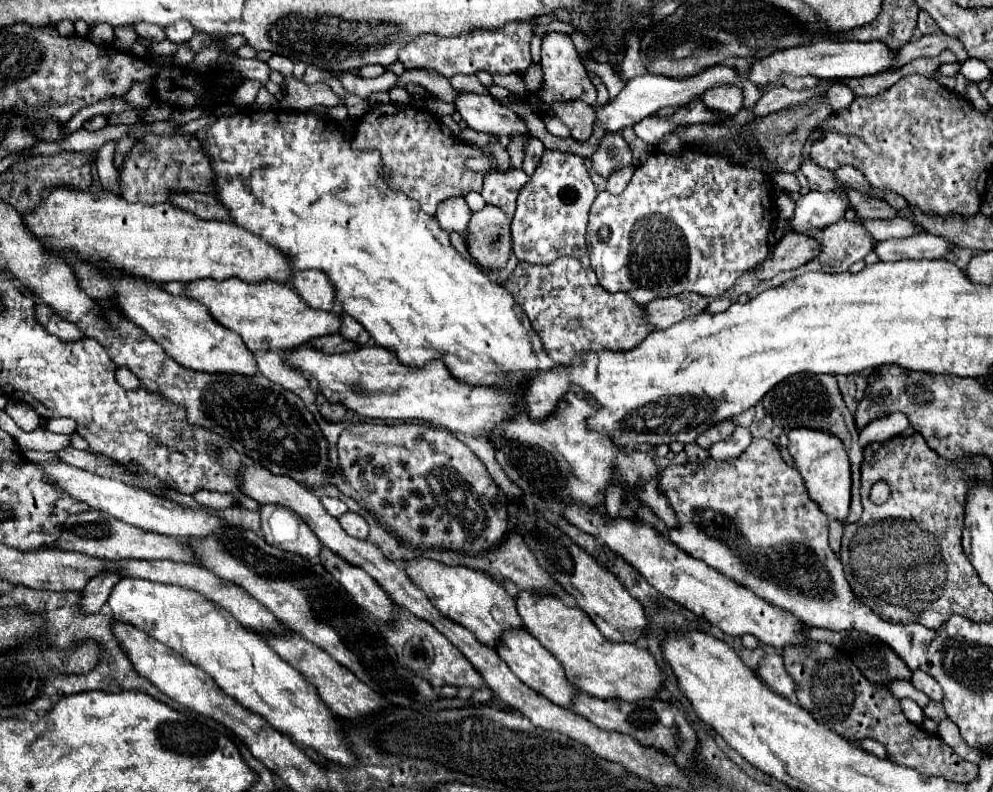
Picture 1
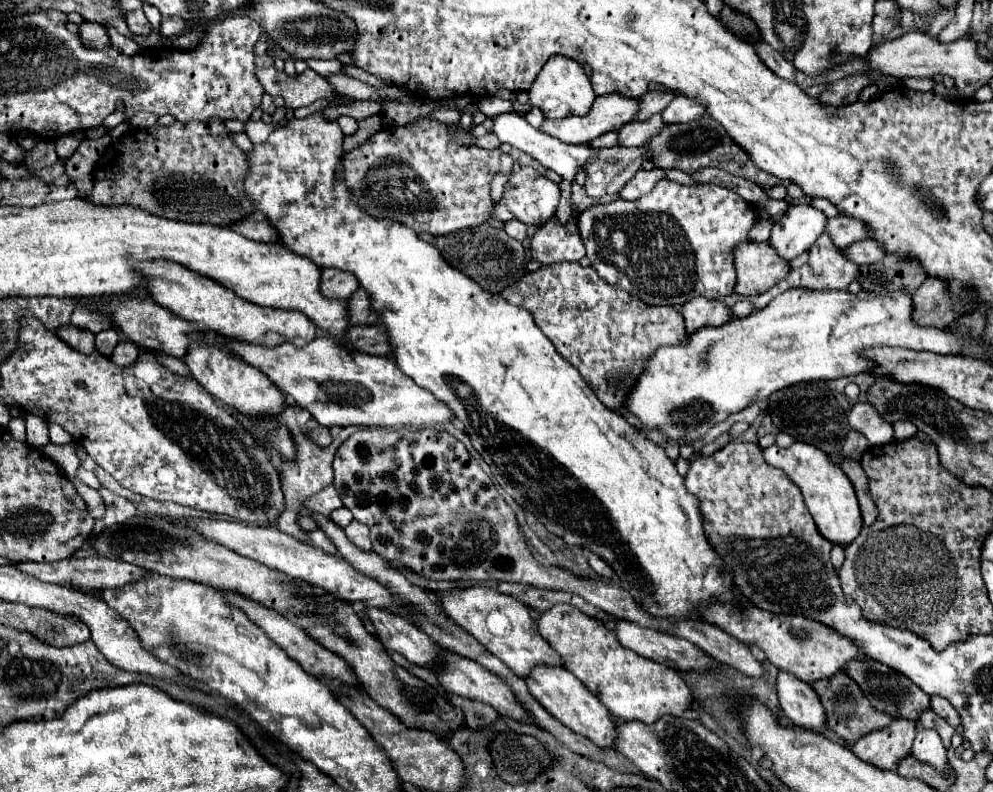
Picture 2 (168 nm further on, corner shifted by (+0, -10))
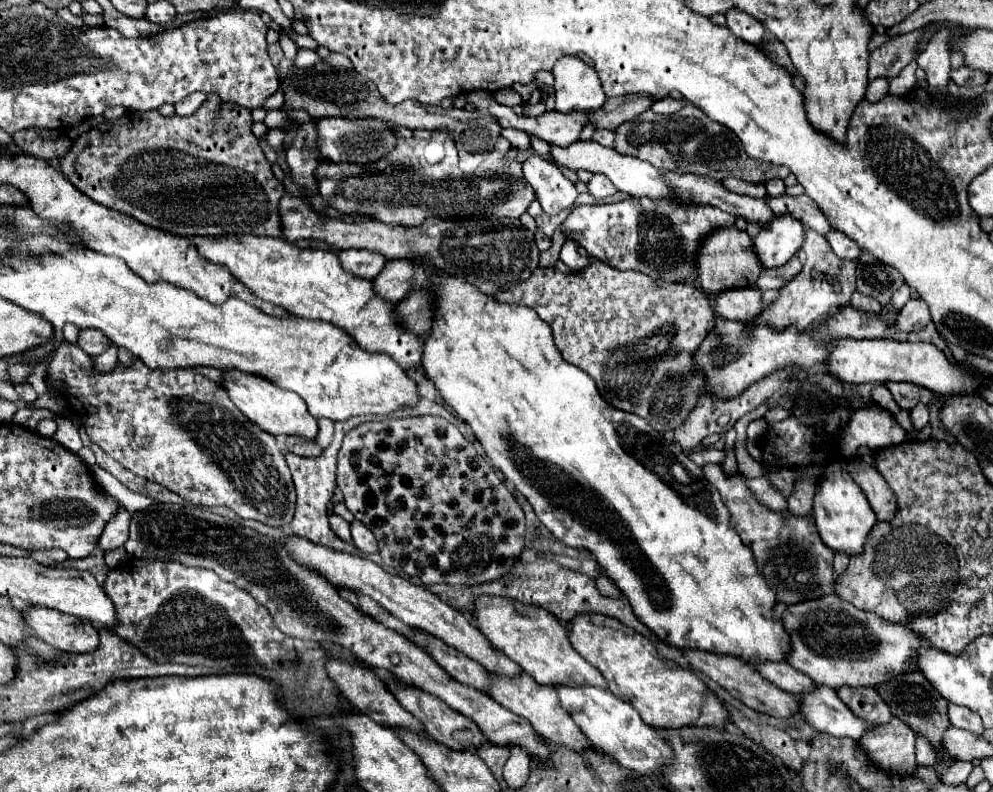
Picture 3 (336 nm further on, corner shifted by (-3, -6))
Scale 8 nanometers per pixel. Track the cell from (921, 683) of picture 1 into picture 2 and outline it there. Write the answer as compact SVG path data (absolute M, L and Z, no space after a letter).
M930 696L930 708L934 714L938 714L940 718L944 718L950 726L958 726L960 724L960 716L958 712L952 708L952 704L946 700L946 698L940 698L940 696Z

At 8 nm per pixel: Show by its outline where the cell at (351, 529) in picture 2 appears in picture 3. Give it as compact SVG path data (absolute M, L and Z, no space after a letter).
M353 522L351 524L351 534L353 534L353 542L355 542L355 546L363 552L363 554L373 554L373 552L377 552L377 540L375 540L375 536L371 534L371 530L365 526L365 524L361 524L361 522Z

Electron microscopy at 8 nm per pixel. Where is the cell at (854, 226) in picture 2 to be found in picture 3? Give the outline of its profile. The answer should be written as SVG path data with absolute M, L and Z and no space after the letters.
M805 194L801 196L767 196L767 204L769 208L779 216L779 214L791 214L793 218L799 218L799 222L803 222L805 228L817 230L819 234L827 234L831 228L831 224L827 222L827 218L823 216L823 212L819 210L819 206L807 198Z

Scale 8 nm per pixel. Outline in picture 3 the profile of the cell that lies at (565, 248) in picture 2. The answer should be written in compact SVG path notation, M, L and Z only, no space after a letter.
M567 240L567 242L563 244L563 250L561 250L561 260L563 260L571 270L583 270L583 266L589 266L595 258L591 258L591 256L583 258L583 256L579 256L579 252L577 252L577 242Z

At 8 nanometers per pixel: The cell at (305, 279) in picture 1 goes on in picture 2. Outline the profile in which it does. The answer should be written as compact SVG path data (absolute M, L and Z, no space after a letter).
M336 268L322 270L322 294L328 300L348 300L356 292L356 278Z

